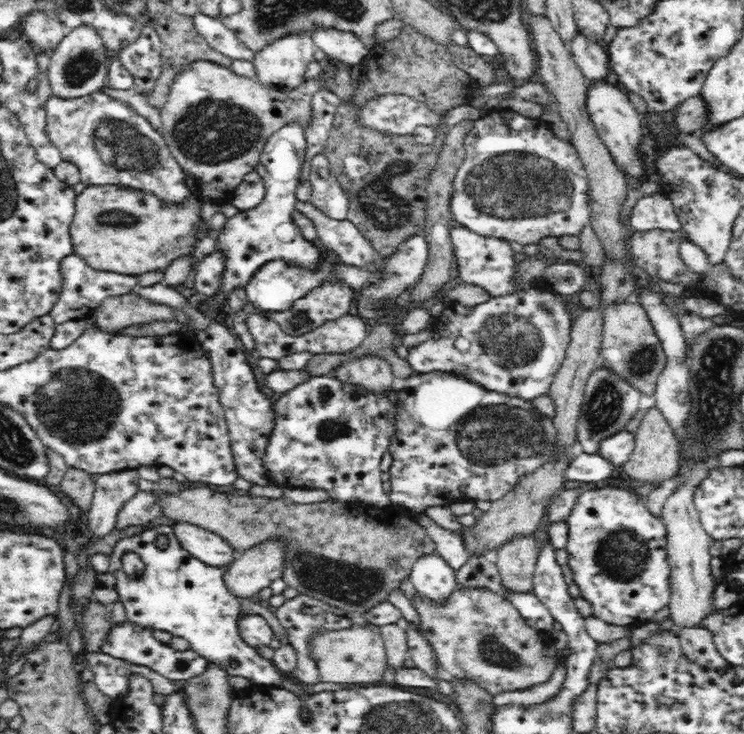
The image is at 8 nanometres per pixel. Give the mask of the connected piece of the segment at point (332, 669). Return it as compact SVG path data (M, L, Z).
M375 625L354 626L341 630L315 629L306 640L310 658L316 663L320 682L332 684L384 684L386 668L390 667L385 642Z

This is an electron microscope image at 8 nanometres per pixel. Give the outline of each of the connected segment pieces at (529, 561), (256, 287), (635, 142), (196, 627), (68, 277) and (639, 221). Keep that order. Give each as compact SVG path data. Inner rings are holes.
M532 533L518 535L503 543L493 553L501 581L518 592L529 592L533 586L533 572L538 557L536 538Z
M270 258L262 263L262 266L258 266L258 270L252 274L245 288L247 300L255 304L256 310L280 312L288 310L294 302L308 296L322 286L342 284L356 290L368 282L368 273L364 269L350 264L328 263L319 259L312 266L306 266L293 259Z
M586 79L589 86L586 89L584 102L586 112L596 129L599 138L614 156L614 160L622 167L622 171L630 176L638 177L644 173L643 164L639 158L638 147L641 146L642 116L628 99L627 92L615 80L592 81Z
M158 526L120 539L109 558L109 572L117 578L119 601L125 606L129 620L186 639L191 649L207 661L228 662L231 658L236 660L236 666L230 670L234 676L244 676L260 685L284 689L283 674L271 660L261 657L239 632L240 602L226 584L226 569L207 566L195 558L182 547L172 526ZM159 533L166 533L172 540L166 552L158 550L153 544ZM126 552L137 553L146 564L146 569L139 579L130 579L122 571L121 559Z
M74 253L68 254L60 260L58 275L61 277L61 286L58 294L56 294L56 302L54 302L48 314L58 325L74 318L80 319L83 312L95 309L106 299L128 294L140 284L138 275L118 274L118 272L93 269L86 264L84 259Z
M662 193L641 198L632 209L629 230L671 230L678 233L681 222L671 200Z

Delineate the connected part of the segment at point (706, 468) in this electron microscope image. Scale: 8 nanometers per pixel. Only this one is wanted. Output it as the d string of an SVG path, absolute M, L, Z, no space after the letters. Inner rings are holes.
M717 457L710 463L700 463L685 469L679 469L678 474L687 478L687 485L674 492L662 506L662 519L668 526L668 557L672 563L672 596L668 606L670 620L674 625L674 633L684 630L708 630L706 620L716 614L714 607L714 592L718 582L712 574L712 560L710 556L710 543L714 540L701 526L699 513L693 504L694 488L700 483L711 469L716 468Z

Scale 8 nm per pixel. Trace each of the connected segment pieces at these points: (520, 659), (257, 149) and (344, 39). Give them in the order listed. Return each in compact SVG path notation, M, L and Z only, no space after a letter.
M484 586L459 587L450 596L440 600L427 594L420 594L416 590L411 601L419 615L422 635L434 647L439 663L447 676L471 678L493 695L502 690L520 690L548 680L555 668L560 666L559 659L565 654L560 649L554 648L550 631L545 634L534 631L524 623L518 610L506 601L500 592Z
M195 61L190 65L183 68L183 70L174 78L171 89L168 95L168 102L159 110L161 117L161 127L158 129L162 136L166 134L166 144L170 144L170 151L178 161L178 164L187 172L187 175L195 179L193 186L194 197L201 202L201 204L213 203L226 203L232 197L234 190L240 184L242 178L248 172L255 170L259 163L260 155L264 150L266 142L275 134L275 132L284 126L290 120L299 120L302 125L308 120L310 116L311 102L315 92L322 87L323 78L316 80L316 82L308 82L308 84L300 84L292 90L285 90L284 88L268 87L264 83L260 83L254 79L248 79L244 76L238 75L232 71L230 67L224 67L216 62L209 61Z
M315 25L310 28L310 35L317 50L327 54L327 61L346 65L361 65L369 48L352 32L340 31Z

